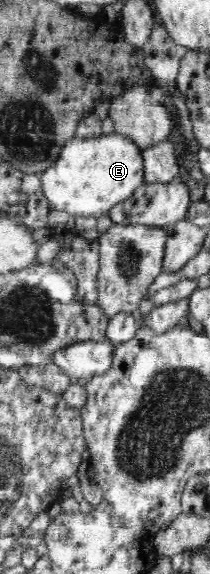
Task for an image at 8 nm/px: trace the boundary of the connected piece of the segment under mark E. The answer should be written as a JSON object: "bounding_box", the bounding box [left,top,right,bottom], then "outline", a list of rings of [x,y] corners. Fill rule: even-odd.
{"bounding_box":[39,132,144,217],"outline":[[[115,132],[102,134],[99,139],[79,139],[74,137],[63,147],[59,158],[51,167],[39,175],[44,198],[49,202],[49,209],[63,212],[67,217],[101,217],[109,213],[110,209],[134,195],[135,189],[144,185],[142,151],[136,148],[131,139],[125,139]]]}

